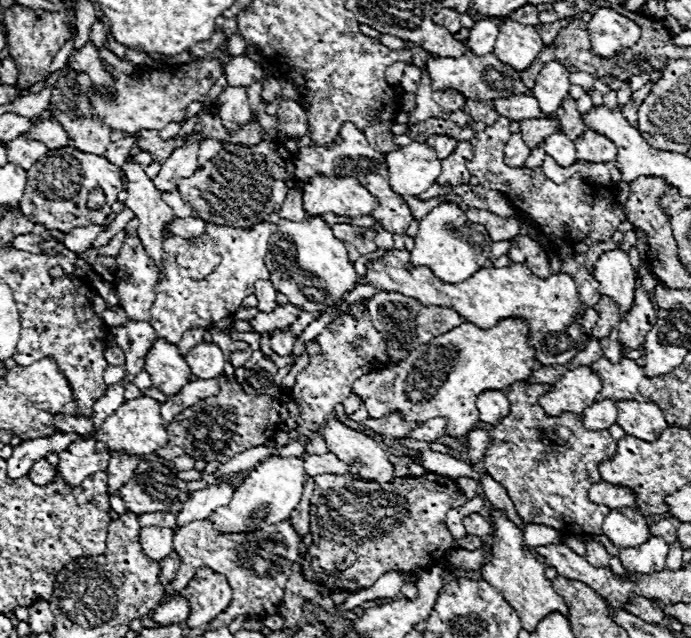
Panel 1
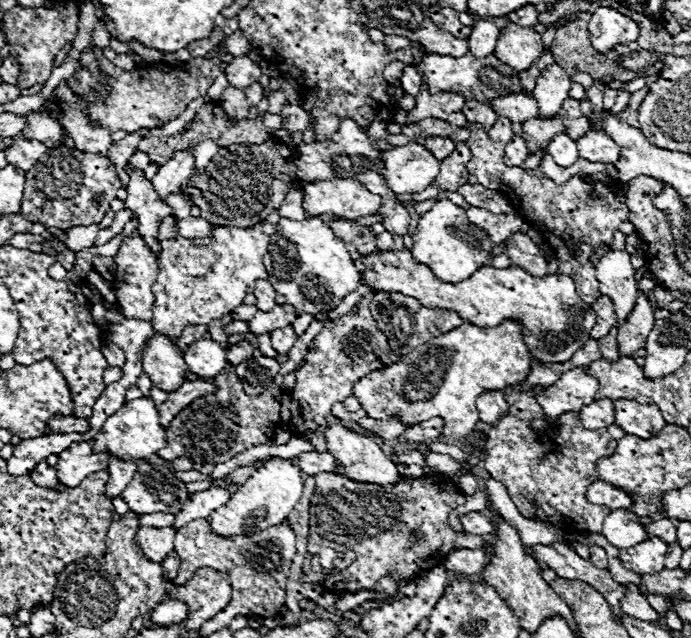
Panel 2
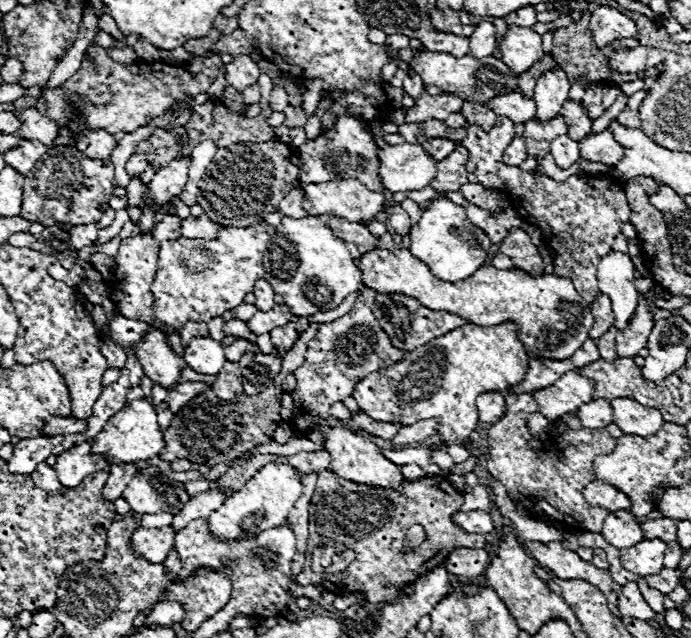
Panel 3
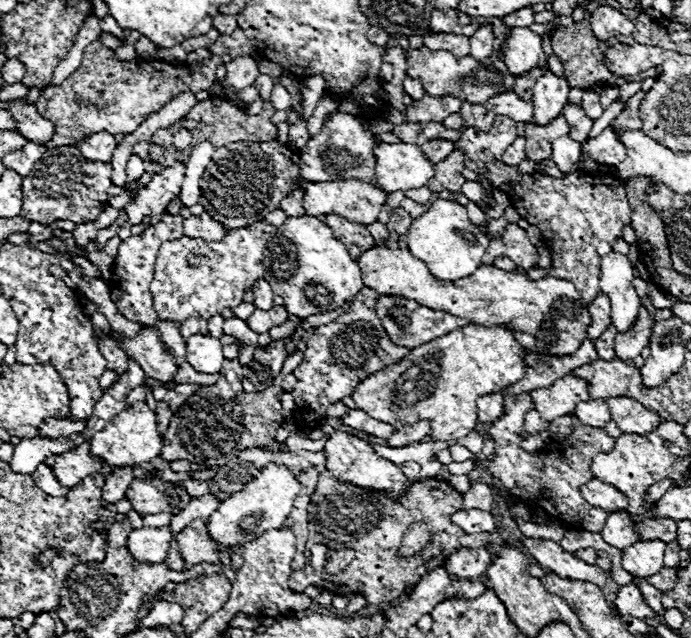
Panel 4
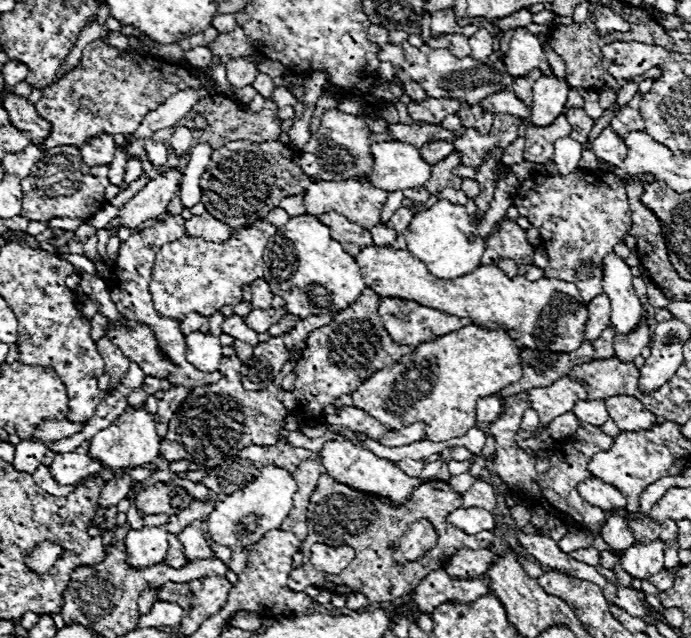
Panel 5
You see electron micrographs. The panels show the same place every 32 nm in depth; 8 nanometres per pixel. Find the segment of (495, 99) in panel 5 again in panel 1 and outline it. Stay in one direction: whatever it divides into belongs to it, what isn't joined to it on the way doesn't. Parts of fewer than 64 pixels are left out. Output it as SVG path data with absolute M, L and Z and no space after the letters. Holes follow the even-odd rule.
M516 96L516 98L502 98L494 100L494 106L500 116L506 116L508 120L520 122L526 118L544 118L540 104L534 96Z

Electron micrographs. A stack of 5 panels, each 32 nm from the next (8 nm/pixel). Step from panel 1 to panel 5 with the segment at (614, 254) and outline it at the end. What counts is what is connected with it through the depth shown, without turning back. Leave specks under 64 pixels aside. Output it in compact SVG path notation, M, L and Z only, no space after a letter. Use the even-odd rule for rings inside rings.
M614 252L602 260L602 290L610 298L612 326L618 334L628 334L642 318L642 304L632 286L632 270L628 262Z

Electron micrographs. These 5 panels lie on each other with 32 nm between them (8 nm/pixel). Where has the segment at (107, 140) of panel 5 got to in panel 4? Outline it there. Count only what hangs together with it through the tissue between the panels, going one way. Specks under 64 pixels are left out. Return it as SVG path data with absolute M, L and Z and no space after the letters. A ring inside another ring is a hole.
M96 132L96 134L86 136L76 148L84 154L84 158L92 158L92 162L94 160L110 162L112 160L112 152L116 148L116 140L108 132Z

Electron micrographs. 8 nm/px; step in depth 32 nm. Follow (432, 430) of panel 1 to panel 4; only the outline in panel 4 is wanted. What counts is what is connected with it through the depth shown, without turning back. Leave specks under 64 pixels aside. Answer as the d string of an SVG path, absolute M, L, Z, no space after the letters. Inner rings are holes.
M426 420L410 424L410 426L402 426L386 442L388 442L388 446L408 446L408 444L414 444L414 442L422 442L424 438L428 438L430 426L432 426L432 422L426 422Z

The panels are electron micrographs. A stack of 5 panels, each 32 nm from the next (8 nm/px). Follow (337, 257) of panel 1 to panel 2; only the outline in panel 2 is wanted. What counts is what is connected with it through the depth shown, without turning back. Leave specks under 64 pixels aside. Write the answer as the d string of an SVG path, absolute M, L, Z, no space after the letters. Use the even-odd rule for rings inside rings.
M308 216L300 222L282 218L276 226L276 234L270 238L270 254L266 254L264 264L270 274L268 282L272 282L274 290L278 294L284 294L286 302L290 306L296 306L298 312L308 312L308 314L328 312L328 310L336 308L346 294L354 292L360 286L360 280L362 280L360 272L356 270L354 262L350 260L346 244L332 234L330 226L320 216Z

